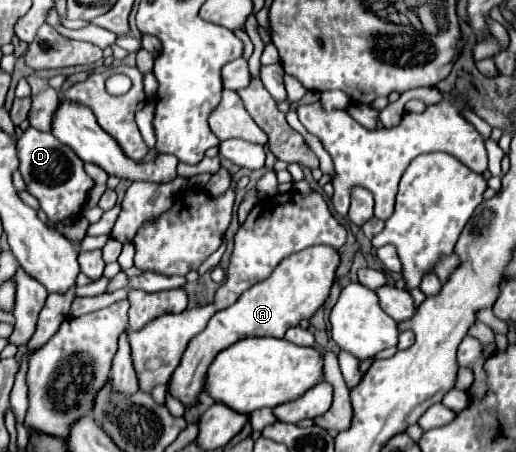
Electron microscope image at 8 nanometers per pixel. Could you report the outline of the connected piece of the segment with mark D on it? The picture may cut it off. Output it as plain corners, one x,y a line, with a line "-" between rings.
30,126
18,140
18,158
20,174
26,180
28,192
38,198
40,208
50,218
50,224
64,218
74,218
80,212
90,188
94,186
94,180
86,174
84,162
76,156
76,152
72,152
66,144
54,140
52,134
38,132

